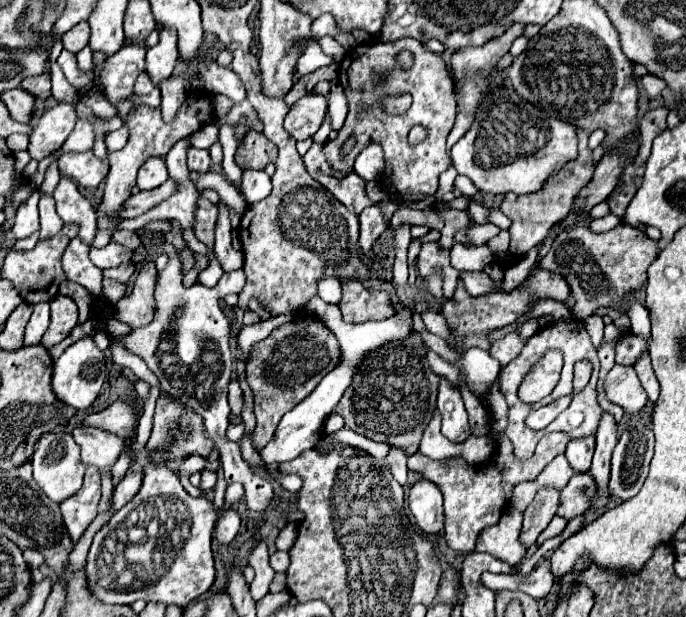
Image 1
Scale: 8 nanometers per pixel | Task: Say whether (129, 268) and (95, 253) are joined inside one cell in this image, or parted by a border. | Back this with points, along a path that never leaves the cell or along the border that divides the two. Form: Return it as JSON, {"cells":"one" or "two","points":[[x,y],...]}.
{"cells":"two","points":[[103,270],[115,268],[121,265],[122,263],[127,263],[131,261]]}

